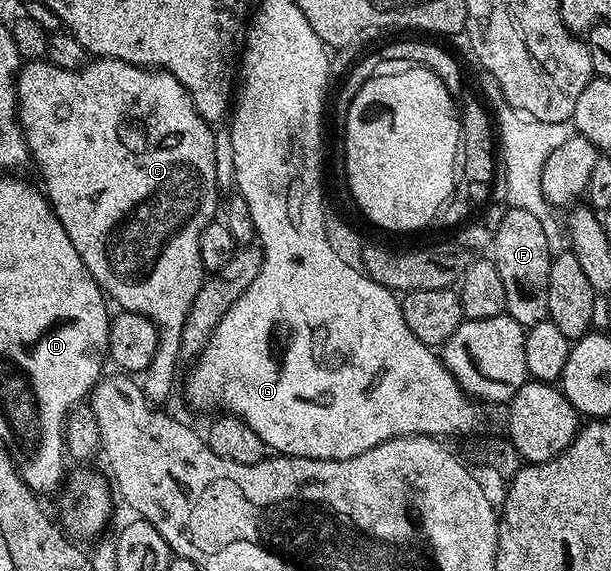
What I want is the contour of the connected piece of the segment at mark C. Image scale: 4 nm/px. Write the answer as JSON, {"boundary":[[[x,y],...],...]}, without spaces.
{"boundary":[[[100,57],[97,59],[87,60],[86,64],[80,69],[65,69],[64,67],[56,67],[48,59],[40,61],[26,61],[22,68],[18,71],[18,125],[22,129],[22,134],[26,140],[26,145],[30,148],[30,155],[33,164],[38,164],[38,173],[42,176],[41,184],[44,186],[46,200],[50,202],[50,207],[55,215],[60,219],[60,223],[64,227],[64,231],[68,231],[68,239],[72,239],[72,243],[76,247],[76,251],[80,251],[80,259],[84,259],[84,267],[88,267],[90,274],[98,280],[98,286],[102,288],[103,294],[109,295],[118,304],[119,310],[127,313],[135,313],[136,315],[144,315],[154,325],[158,326],[158,346],[156,347],[156,355],[152,355],[152,363],[147,367],[145,373],[141,374],[140,384],[144,395],[150,400],[150,404],[155,407],[162,407],[166,400],[170,397],[170,392],[174,389],[174,372],[180,366],[180,339],[184,331],[184,319],[188,319],[188,307],[192,307],[192,299],[196,299],[196,291],[200,291],[204,280],[204,270],[202,268],[202,260],[200,259],[200,235],[204,235],[204,227],[208,227],[210,221],[215,220],[217,211],[220,209],[220,201],[218,205],[218,157],[214,154],[214,133],[211,122],[203,119],[196,111],[194,100],[188,95],[188,91],[180,83],[180,79],[176,79],[172,74],[165,73],[162,69],[145,69],[143,65],[133,65],[127,61],[120,59],[112,59],[111,57]]]}

